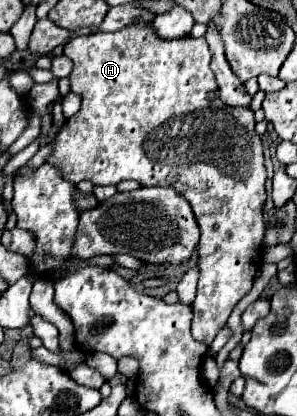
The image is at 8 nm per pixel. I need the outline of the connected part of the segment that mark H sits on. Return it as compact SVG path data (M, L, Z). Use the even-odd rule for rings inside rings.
M140 22L120 32L78 36L64 46L64 54L74 62L68 78L72 92L82 98L82 108L66 120L46 162L56 166L64 180L74 184L90 180L92 184L106 186L136 180L142 186L170 186L190 202L202 232L198 242L198 294L192 304L192 336L210 346L234 306L252 290L260 268L258 260L262 258L266 168L252 110L230 108L220 102L205 37L162 40L152 34L150 24Z

